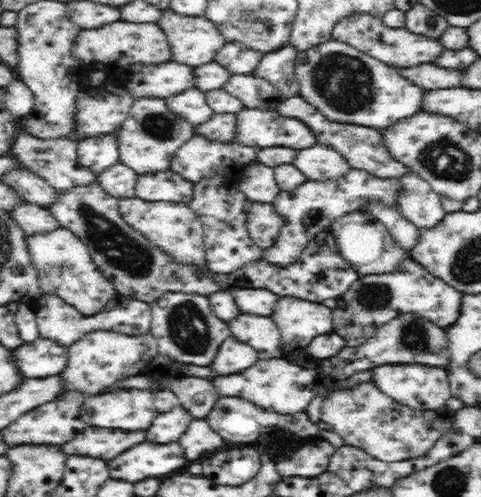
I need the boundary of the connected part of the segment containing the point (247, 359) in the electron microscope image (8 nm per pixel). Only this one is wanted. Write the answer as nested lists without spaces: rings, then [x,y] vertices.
[[[232,336],[220,346],[218,356],[210,367],[222,375],[233,375],[256,364],[258,358],[258,351],[254,347]]]

